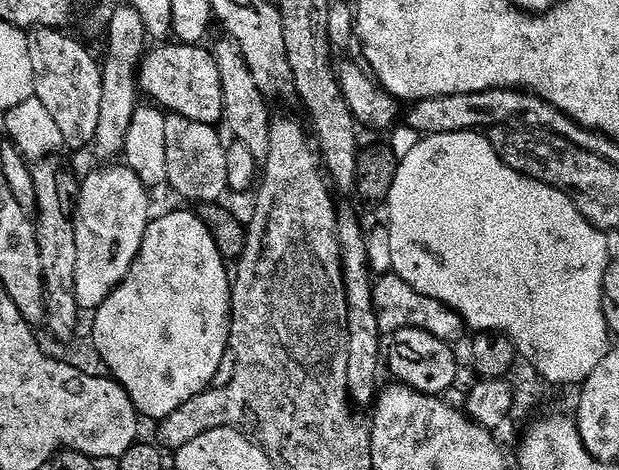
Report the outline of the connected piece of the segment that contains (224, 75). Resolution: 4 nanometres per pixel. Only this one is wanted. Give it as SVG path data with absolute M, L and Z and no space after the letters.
M224 39L217 46L212 46L213 58L219 67L219 79L223 83L223 107L225 108L224 124L229 124L233 141L243 143L243 147L251 147L251 155L255 155L258 163L267 159L267 151L271 143L271 112L266 94L255 83L255 75L251 75L251 67L247 67L247 59L243 59L243 51L239 51L232 39Z

